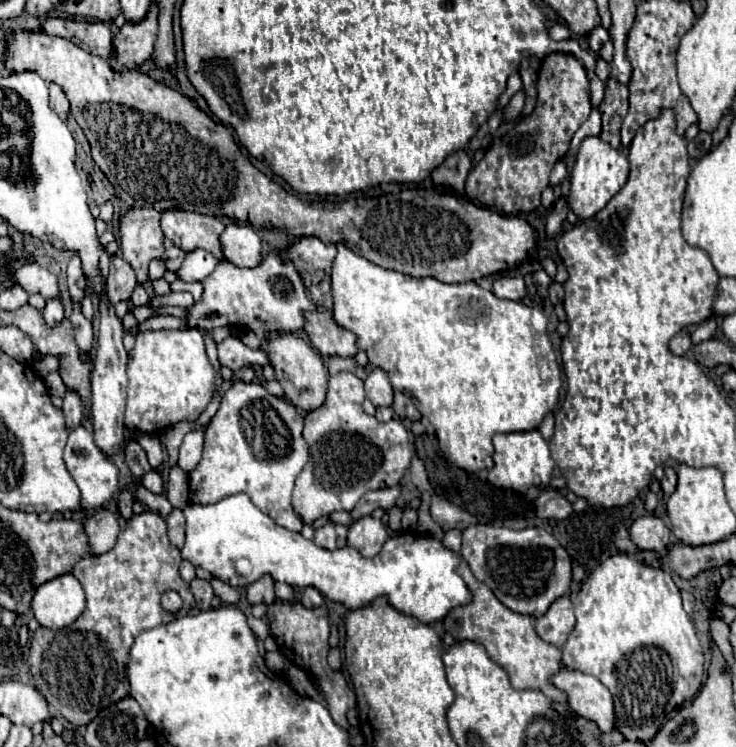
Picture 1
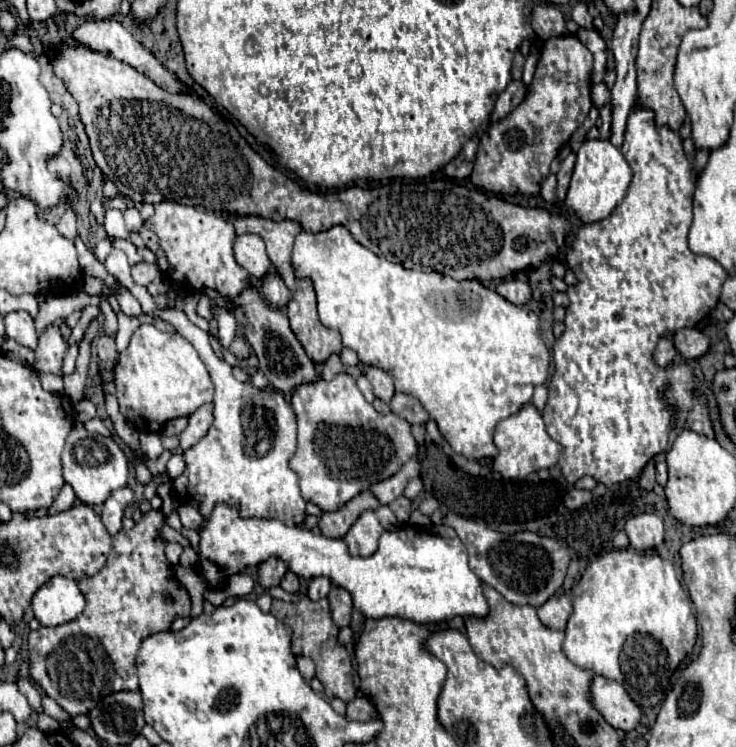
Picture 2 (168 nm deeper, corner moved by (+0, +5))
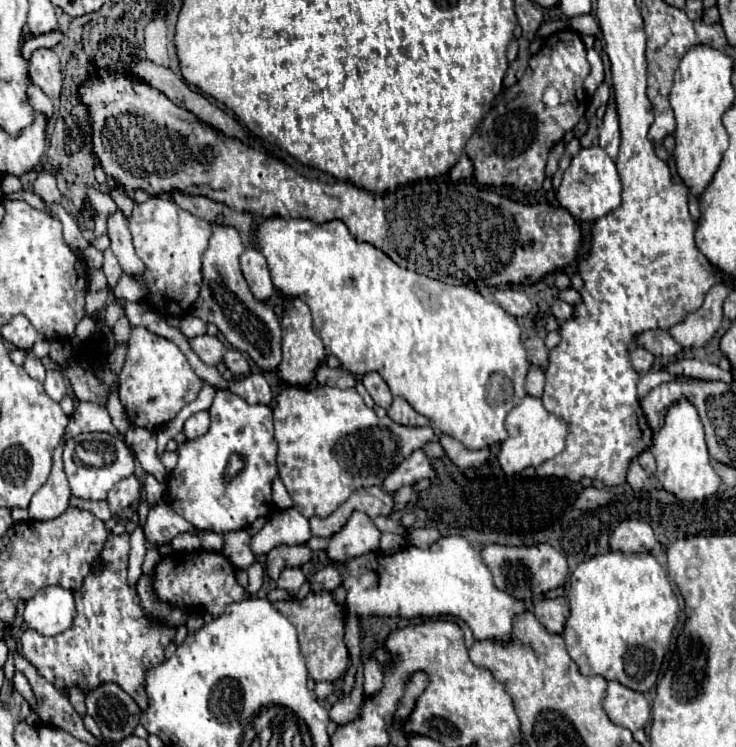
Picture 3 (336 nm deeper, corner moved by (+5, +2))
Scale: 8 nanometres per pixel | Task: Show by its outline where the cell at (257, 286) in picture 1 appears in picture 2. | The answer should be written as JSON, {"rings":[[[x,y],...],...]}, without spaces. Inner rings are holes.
{"rings":[[[269,272],[269,274],[263,276],[261,294],[263,294],[263,298],[267,300],[269,306],[279,308],[279,310],[289,304],[289,298],[293,298],[291,290],[285,286],[285,280],[277,272]]]}

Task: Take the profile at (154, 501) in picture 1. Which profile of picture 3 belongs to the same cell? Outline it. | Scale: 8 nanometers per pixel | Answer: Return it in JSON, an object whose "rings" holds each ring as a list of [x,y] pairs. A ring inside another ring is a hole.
{"rings":[[[180,533],[172,539],[170,545],[174,551],[196,551],[200,549],[200,539],[192,533]]]}

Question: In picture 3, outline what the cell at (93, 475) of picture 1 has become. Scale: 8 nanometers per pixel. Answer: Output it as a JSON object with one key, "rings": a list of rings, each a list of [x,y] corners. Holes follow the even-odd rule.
{"rings":[[[80,433],[64,445],[64,471],[70,491],[82,499],[106,499],[106,493],[124,477],[134,473],[134,455],[128,445],[110,433]]]}

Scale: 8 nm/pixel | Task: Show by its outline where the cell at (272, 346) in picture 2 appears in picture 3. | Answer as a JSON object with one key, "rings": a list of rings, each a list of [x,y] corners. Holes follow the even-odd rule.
{"rings":[[[212,223],[212,235],[202,259],[200,297],[196,299],[192,313],[206,323],[214,323],[220,329],[220,333],[226,337],[226,341],[232,347],[246,351],[260,369],[276,371],[278,363],[282,361],[280,323],[274,311],[266,303],[254,299],[246,279],[242,277],[240,253],[244,249],[246,245],[242,243],[240,233],[234,227]]]}

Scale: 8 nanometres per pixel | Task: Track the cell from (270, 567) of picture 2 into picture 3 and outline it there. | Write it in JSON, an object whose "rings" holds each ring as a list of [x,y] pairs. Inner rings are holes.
{"rings":[[[302,543],[302,545],[280,545],[276,549],[272,549],[266,557],[266,571],[272,579],[278,579],[280,573],[286,567],[302,567],[304,563],[308,563],[312,559],[312,549]]]}

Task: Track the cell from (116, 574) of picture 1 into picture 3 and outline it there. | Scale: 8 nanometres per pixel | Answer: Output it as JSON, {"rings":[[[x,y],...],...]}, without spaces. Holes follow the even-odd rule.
{"rings":[[[128,533],[110,535],[102,549],[106,567],[100,573],[90,573],[84,579],[82,589],[74,595],[74,627],[54,637],[44,637],[28,629],[20,639],[20,649],[38,673],[58,689],[78,685],[84,691],[92,691],[102,683],[118,683],[144,711],[148,707],[148,695],[144,689],[146,671],[164,661],[164,649],[174,639],[174,629],[162,627],[144,617],[136,589],[126,583],[128,549]]]}

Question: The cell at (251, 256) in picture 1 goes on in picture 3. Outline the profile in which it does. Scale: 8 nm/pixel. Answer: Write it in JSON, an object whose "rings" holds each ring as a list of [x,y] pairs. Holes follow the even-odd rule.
{"rings":[[[248,247],[240,257],[240,265],[242,265],[242,273],[250,285],[252,295],[258,301],[266,301],[274,293],[274,285],[272,285],[268,263],[264,255],[258,249]]]}

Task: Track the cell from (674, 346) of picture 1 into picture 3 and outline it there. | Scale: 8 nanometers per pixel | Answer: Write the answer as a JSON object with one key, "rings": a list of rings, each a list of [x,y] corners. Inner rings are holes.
{"rings":[[[634,347],[634,349],[630,349],[630,361],[638,373],[646,373],[654,365],[654,355],[642,347]]]}

